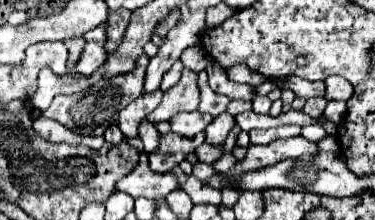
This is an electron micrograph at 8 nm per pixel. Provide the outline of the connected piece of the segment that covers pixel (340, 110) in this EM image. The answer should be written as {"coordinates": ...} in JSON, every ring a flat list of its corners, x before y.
{"coordinates":[[327,102,327,108,325,108,323,116,327,116,327,120,331,120,331,122,337,124,343,118,345,108,347,108,345,102]]}

